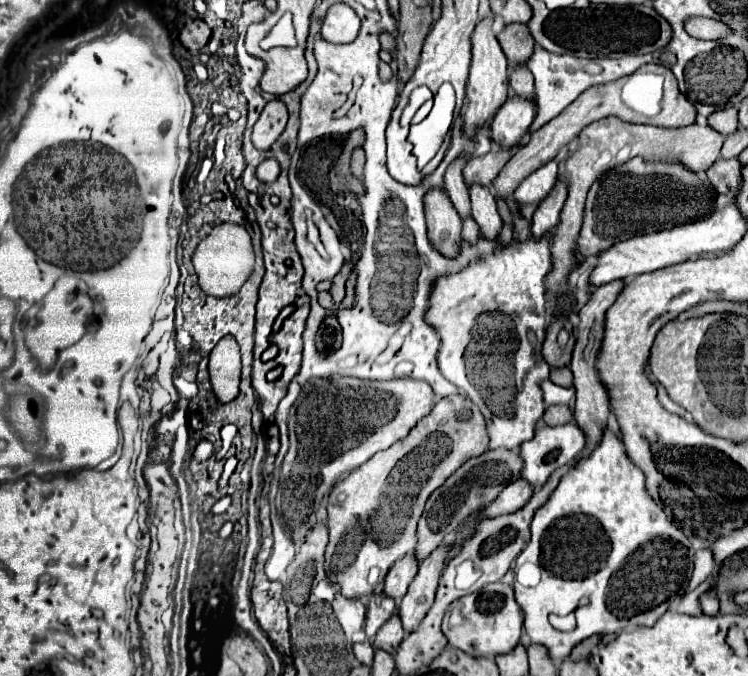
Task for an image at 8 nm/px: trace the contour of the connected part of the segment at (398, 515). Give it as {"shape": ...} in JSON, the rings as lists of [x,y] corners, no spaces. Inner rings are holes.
{"shape":[[[455,394],[439,400],[407,438],[377,452],[371,460],[335,484],[327,502],[329,544],[325,550],[325,572],[327,580],[339,586],[341,596],[361,598],[373,594],[367,586],[369,568],[377,566],[381,568],[381,576],[385,576],[397,560],[413,552],[417,542],[417,520],[423,514],[421,502],[427,502],[431,492],[463,462],[485,450],[485,418],[467,396]],[[357,542],[361,542],[359,550]]]}

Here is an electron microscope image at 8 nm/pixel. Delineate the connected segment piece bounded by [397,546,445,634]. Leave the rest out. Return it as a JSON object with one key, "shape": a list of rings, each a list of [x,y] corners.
{"shape":[[[439,546],[421,562],[417,576],[409,584],[409,590],[397,608],[397,614],[403,622],[403,630],[407,634],[417,630],[417,626],[433,606],[443,566],[445,566],[445,548]]]}

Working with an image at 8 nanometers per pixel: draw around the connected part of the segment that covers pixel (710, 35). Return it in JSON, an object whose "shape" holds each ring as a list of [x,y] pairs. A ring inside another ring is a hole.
{"shape":[[[691,18],[685,24],[685,30],[699,40],[721,40],[723,36],[731,34],[731,26],[727,26],[721,20],[711,20],[711,18]]]}

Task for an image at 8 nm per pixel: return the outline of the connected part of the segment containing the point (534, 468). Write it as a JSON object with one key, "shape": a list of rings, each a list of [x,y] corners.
{"shape":[[[563,424],[557,428],[551,426],[539,426],[535,430],[535,438],[521,444],[521,458],[523,458],[523,470],[521,470],[521,478],[527,480],[533,488],[541,488],[547,478],[561,466],[569,464],[585,446],[585,436],[583,432],[573,424]]]}

